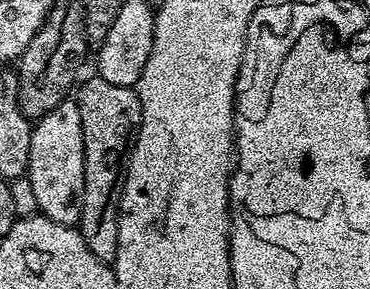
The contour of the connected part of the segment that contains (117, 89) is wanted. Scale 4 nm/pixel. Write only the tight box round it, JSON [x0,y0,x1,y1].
[74,74,142,262]

